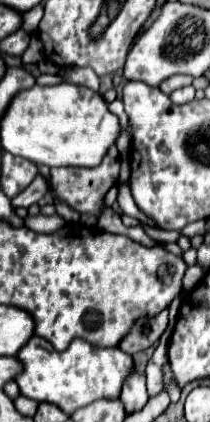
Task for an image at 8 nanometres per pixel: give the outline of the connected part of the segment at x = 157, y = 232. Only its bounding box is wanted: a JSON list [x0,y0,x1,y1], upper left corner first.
[145,227,181,241]

